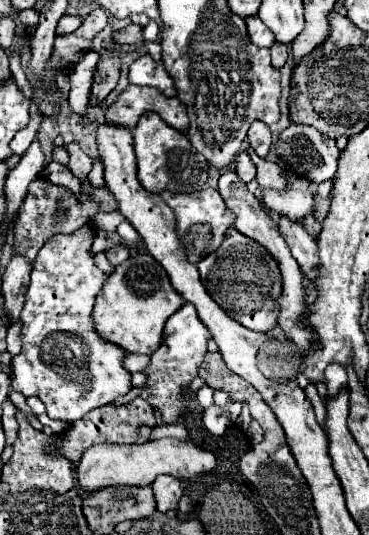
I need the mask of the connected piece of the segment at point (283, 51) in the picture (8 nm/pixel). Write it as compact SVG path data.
M279 44L271 46L271 64L273 64L273 68L281 70L285 66L287 58L289 58L289 48L287 46L279 46Z

